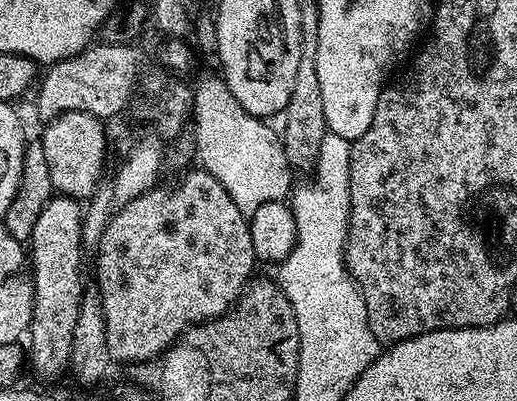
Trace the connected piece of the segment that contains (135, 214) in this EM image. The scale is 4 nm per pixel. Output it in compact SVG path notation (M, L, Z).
M202 168L190 170L186 171L188 174L176 186L159 186L156 190L147 188L143 195L120 205L110 215L108 226L99 241L99 249L94 255L94 258L96 257L95 278L99 281L97 283L99 295L103 297L103 315L105 316L105 328L109 340L109 352L116 363L147 364L150 363L151 359L166 354L175 345L175 341L191 326L210 322L211 319L220 318L222 314L228 313L252 281L253 275L251 273L257 266L257 259L253 248L253 240L250 238L248 219L233 204L233 200L229 198L229 192L222 187L221 181L217 180L216 176Z

